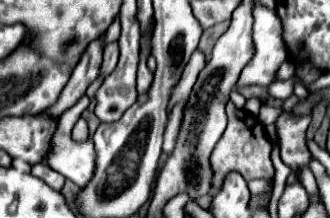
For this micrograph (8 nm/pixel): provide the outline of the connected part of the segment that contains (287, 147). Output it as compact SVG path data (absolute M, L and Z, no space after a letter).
M280 112L274 122L280 136L280 156L294 172L298 172L300 166L308 166L308 162L312 160L312 154L306 146L306 130L310 120L312 114L294 116L292 112Z

